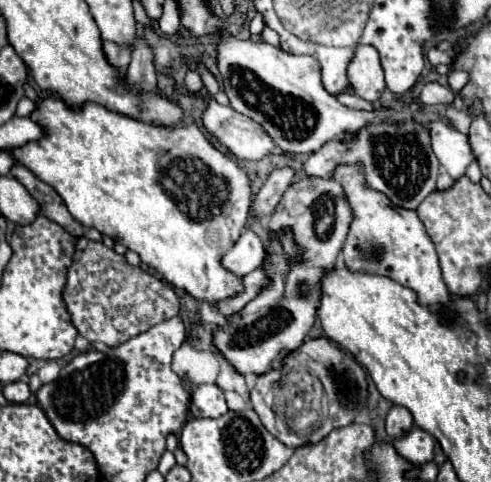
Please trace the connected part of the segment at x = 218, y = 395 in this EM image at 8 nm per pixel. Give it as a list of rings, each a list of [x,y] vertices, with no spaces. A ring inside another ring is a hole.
[[[197,385],[191,393],[191,413],[195,417],[221,417],[225,415],[227,403],[225,403],[225,393],[219,385]]]

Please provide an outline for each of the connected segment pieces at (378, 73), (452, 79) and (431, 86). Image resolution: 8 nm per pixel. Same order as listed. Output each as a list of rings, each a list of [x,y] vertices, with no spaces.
[[[373,45],[355,47],[355,55],[353,61],[349,63],[347,77],[355,95],[371,103],[375,103],[381,97],[385,81],[383,81],[383,69],[379,65],[379,53],[377,49],[373,49]]]
[[[451,71],[451,73],[449,73],[449,87],[451,87],[453,91],[459,91],[459,89],[467,83],[467,79],[469,79],[469,75],[463,73],[463,71]]]
[[[427,83],[421,91],[421,97],[419,97],[419,101],[423,105],[451,105],[453,99],[455,99],[453,91],[439,85],[439,83]]]

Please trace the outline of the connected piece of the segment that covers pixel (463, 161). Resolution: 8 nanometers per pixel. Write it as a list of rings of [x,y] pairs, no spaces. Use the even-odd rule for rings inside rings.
[[[425,121],[421,125],[429,129],[431,145],[439,163],[453,179],[459,179],[465,173],[467,165],[473,161],[473,151],[469,149],[467,135],[443,121]]]

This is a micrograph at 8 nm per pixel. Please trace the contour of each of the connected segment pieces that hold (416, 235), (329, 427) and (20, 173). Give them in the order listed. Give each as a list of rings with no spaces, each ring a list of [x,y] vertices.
[[[337,165],[331,179],[343,185],[353,211],[349,235],[341,251],[345,267],[353,269],[353,273],[377,273],[391,277],[393,281],[413,289],[423,305],[449,301],[449,291],[441,277],[437,251],[433,249],[433,241],[429,241],[417,211],[405,209],[405,215],[409,213],[409,219],[405,219],[401,209],[393,209],[393,203],[389,197],[385,197],[385,193],[377,193],[365,185],[365,173],[361,173],[357,165]]]
[[[313,337],[313,339],[307,339],[297,351],[291,353],[293,359],[297,361],[297,365],[307,365],[311,369],[317,369],[317,377],[321,379],[323,387],[325,387],[325,395],[327,395],[327,405],[329,405],[329,415],[327,419],[315,427],[309,435],[297,435],[295,431],[287,429],[287,431],[279,431],[275,427],[275,413],[273,409],[265,403],[265,395],[259,391],[259,389],[253,389],[251,391],[251,405],[255,409],[255,413],[259,415],[259,419],[263,421],[263,425],[267,427],[269,433],[273,433],[281,443],[285,443],[287,447],[299,447],[299,445],[305,445],[307,441],[309,443],[317,443],[321,441],[323,437],[327,437],[333,429],[337,427],[345,427],[345,425],[351,425],[355,415],[367,407],[367,401],[369,401],[369,389],[367,389],[367,373],[365,369],[355,361],[355,357],[351,353],[343,353],[331,339],[327,337]]]
[[[13,165],[11,169],[11,177],[19,179],[21,185],[25,185],[25,189],[29,191],[29,195],[41,205],[41,215],[59,223],[65,231],[69,231],[75,237],[89,237],[93,241],[103,241],[103,235],[97,229],[89,229],[83,227],[79,221],[75,221],[71,217],[71,213],[67,211],[63,199],[55,193],[53,187],[49,187],[47,183],[39,181],[27,167],[23,165]]]

